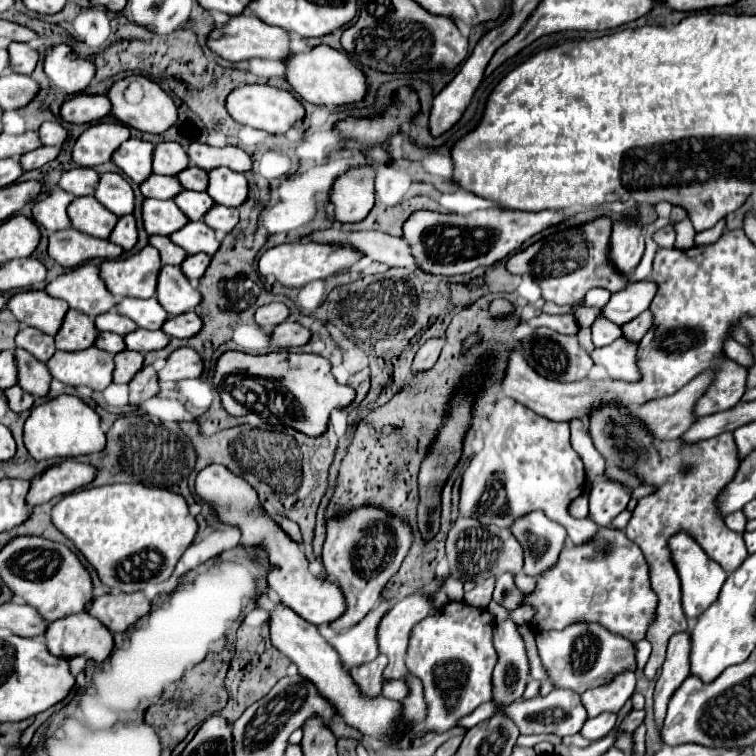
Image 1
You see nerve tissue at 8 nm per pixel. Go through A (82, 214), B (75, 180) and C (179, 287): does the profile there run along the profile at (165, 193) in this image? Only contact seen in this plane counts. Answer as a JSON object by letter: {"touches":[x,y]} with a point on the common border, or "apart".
{"A":"apart","B":"apart","C":"apart"}

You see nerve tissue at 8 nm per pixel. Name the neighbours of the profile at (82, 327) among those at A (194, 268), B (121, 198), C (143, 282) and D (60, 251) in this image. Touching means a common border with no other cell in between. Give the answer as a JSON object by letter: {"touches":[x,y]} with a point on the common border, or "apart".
{"A":"apart","B":"apart","C":"apart","D":"apart"}

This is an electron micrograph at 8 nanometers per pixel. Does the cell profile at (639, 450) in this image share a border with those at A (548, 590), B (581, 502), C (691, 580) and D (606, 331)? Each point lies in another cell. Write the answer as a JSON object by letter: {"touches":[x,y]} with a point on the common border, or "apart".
{"A":{"touches":[648,577]},"B":"apart","C":{"touches":[676,568]},"D":"apart"}

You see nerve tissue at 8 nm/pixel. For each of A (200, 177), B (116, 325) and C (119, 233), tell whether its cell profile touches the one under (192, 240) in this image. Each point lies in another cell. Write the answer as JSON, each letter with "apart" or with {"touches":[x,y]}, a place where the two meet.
{"A":"apart","B":"apart","C":"apart"}

